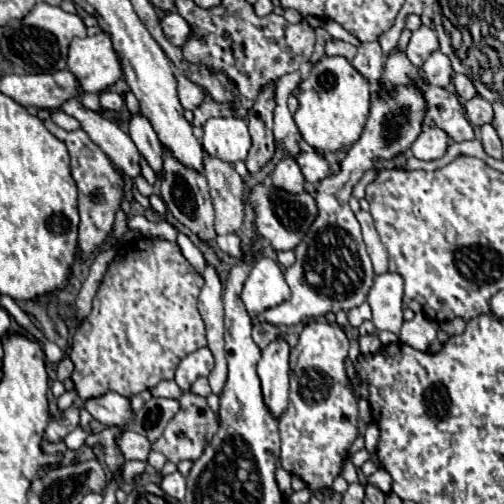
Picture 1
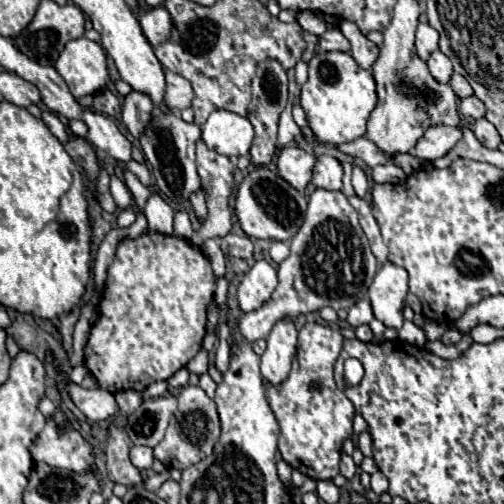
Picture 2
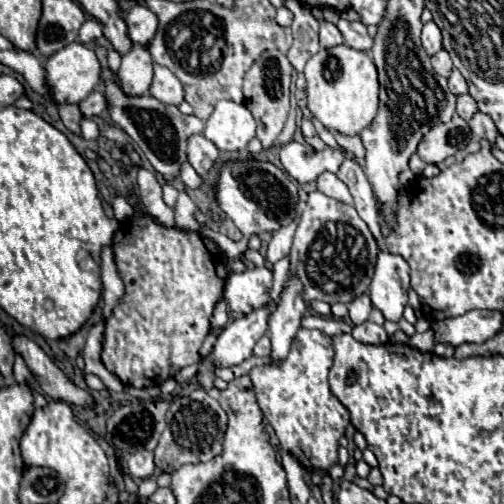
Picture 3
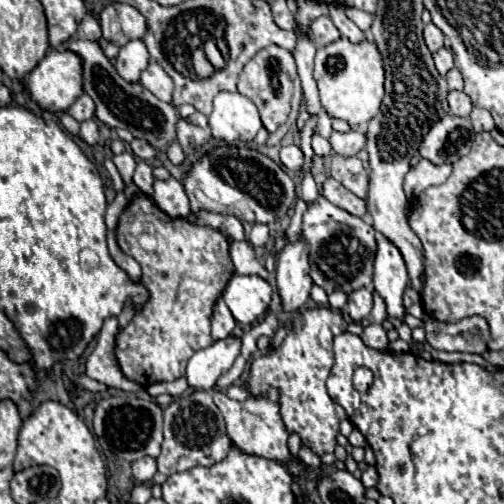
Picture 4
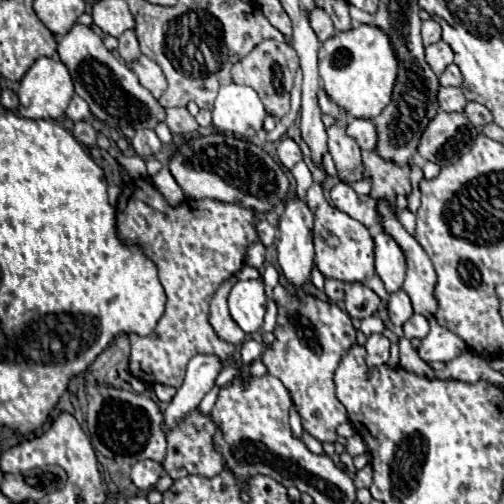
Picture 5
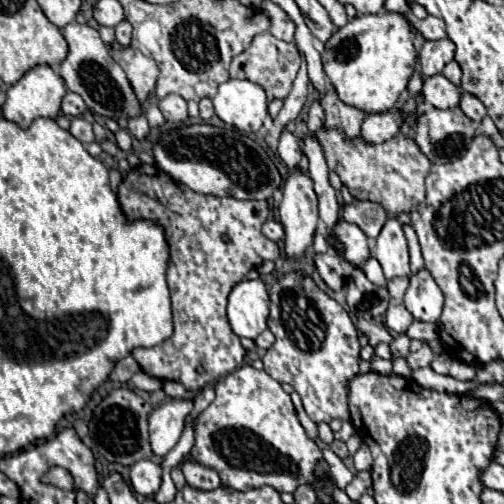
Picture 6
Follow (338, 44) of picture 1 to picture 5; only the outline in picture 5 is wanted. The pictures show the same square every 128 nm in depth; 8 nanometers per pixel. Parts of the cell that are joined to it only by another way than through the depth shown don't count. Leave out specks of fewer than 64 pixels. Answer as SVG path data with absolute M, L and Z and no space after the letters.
M314 8L312 12L308 12L308 20L320 42L326 42L328 38L332 38L336 34L336 28L334 28L330 16L322 8Z

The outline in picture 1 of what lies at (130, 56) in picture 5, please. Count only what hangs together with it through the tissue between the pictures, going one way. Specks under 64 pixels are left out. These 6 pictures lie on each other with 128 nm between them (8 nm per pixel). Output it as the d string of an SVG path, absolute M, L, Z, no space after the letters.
M142 112L132 114L132 118L130 118L130 138L138 146L140 154L148 160L152 170L156 174L160 174L162 172L162 144L158 140L156 130L152 128L150 120Z

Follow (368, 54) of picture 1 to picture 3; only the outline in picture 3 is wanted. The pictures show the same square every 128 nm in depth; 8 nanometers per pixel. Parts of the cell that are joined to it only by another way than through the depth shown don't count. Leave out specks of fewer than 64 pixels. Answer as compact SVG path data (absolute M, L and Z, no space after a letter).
M340 18L336 26L342 32L346 46L356 48L356 50L366 50L366 52L372 48L372 38L368 36L368 30L362 22L348 22Z

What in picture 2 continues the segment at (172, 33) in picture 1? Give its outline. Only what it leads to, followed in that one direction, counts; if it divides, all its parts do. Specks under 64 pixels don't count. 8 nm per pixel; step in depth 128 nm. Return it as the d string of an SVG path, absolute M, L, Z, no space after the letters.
M164 6L158 8L150 8L146 12L142 12L138 16L138 22L142 26L142 32L146 36L146 40L152 46L158 46L160 42L164 42L170 36L172 30L172 22L170 22L170 14L166 12Z

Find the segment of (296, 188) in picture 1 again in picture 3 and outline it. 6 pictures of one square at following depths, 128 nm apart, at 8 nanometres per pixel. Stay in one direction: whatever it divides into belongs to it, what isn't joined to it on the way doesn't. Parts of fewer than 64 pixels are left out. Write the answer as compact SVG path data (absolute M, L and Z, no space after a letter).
M288 142L280 150L280 162L294 180L306 184L316 180L325 171L336 172L344 162L344 148L327 147L321 152L310 154L306 146Z

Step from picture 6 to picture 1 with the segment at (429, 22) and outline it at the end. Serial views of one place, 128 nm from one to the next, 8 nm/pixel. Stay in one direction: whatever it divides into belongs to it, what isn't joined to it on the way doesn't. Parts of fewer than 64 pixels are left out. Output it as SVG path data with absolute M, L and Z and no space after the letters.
M420 26L412 32L412 38L406 48L406 56L414 66L422 66L424 60L438 50L438 38L436 32L428 26Z

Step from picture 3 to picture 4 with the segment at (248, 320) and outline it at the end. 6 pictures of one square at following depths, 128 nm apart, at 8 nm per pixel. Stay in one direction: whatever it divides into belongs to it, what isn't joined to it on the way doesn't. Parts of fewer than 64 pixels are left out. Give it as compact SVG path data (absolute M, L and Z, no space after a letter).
M226 338L218 340L216 344L198 350L190 360L186 368L186 380L192 390L212 390L216 380L228 372L240 352L240 338Z

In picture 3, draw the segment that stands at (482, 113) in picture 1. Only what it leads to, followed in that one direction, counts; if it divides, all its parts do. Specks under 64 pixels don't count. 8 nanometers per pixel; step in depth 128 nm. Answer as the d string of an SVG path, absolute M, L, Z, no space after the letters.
M460 94L458 96L458 102L456 102L456 112L458 116L462 116L464 120L470 120L474 114L476 114L478 106L476 106L476 100L470 96L470 94Z

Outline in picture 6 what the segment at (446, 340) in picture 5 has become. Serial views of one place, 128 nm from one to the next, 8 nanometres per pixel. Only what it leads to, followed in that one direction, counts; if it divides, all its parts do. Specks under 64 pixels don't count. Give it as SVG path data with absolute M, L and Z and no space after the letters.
M422 344L420 350L410 352L410 354L406 356L406 362L408 362L408 368L410 368L410 370L418 370L418 368L430 366L432 358L434 358L434 352L430 350L430 346L428 346L428 344Z

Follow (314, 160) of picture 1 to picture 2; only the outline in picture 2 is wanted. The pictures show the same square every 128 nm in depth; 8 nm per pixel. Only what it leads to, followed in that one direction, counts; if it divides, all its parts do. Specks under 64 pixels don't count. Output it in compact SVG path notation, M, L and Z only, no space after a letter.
M318 156L312 182L316 188L324 188L332 192L342 190L342 164L332 156Z

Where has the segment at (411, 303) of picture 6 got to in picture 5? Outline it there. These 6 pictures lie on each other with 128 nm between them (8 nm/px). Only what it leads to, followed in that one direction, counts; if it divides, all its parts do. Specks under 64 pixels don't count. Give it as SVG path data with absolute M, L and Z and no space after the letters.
M378 200L378 212L382 216L384 230L398 242L398 246L406 254L408 272L406 272L402 290L410 296L410 302L416 314L432 318L436 314L438 304L436 304L436 294L434 294L436 272L430 258L426 256L422 246L402 228L396 214L392 212L392 202Z

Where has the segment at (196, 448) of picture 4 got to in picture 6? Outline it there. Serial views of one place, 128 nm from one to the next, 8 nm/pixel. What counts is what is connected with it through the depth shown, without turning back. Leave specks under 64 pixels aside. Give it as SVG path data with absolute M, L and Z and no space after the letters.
M186 462L182 466L182 472L184 472L184 478L186 478L186 484L196 488L196 490L212 490L212 488L218 488L220 486L220 478L214 470L208 470L196 462Z

